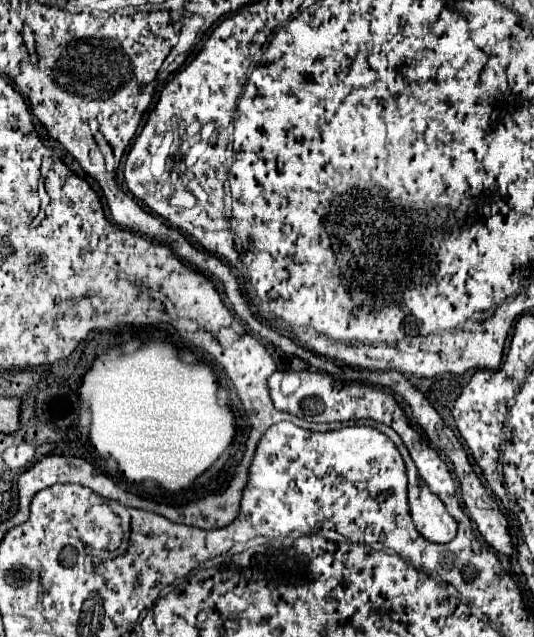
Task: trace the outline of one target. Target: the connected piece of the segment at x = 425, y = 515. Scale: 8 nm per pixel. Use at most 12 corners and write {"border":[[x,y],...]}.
{"border":[[400,438],[416,530],[436,544],[452,542],[456,520],[420,474]]}

